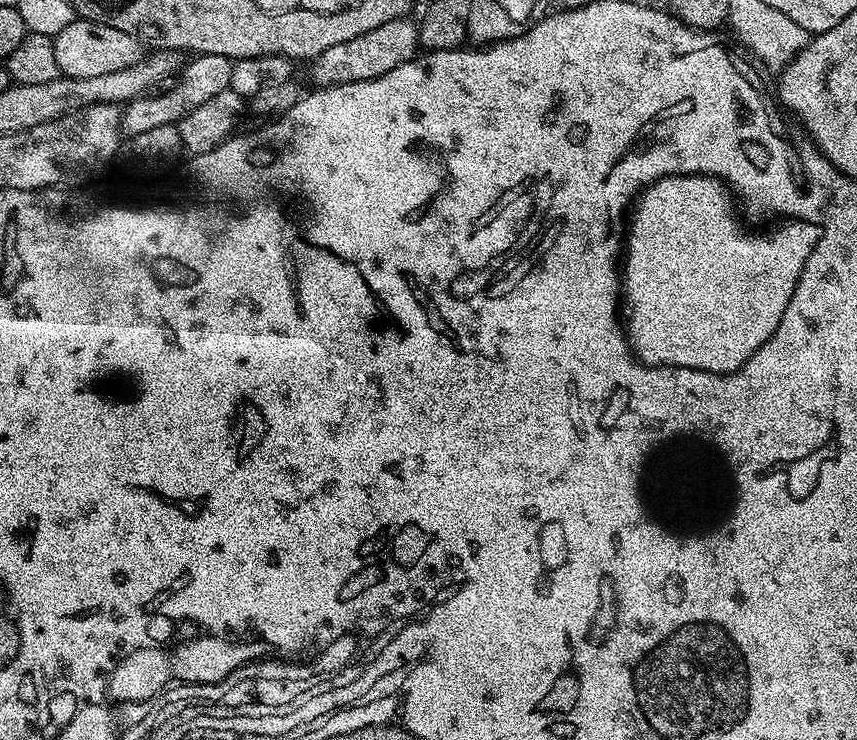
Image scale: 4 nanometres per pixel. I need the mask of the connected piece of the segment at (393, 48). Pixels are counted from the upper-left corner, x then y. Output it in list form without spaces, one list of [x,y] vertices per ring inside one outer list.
[[[401,18],[386,22],[386,26],[370,30],[370,34],[362,34],[351,42],[338,42],[338,46],[330,46],[330,50],[311,61],[313,85],[329,88],[332,84],[366,82],[382,78],[382,74],[390,74],[390,70],[402,66],[402,62],[410,62],[421,51],[420,29],[410,21],[411,19]]]

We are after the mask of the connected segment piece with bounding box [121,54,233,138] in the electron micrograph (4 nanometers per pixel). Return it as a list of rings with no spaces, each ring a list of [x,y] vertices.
[[[196,54],[184,68],[184,73],[180,76],[180,81],[175,81],[174,86],[169,87],[168,92],[154,96],[146,94],[129,101],[123,107],[123,118],[121,129],[127,137],[144,134],[155,127],[166,126],[167,124],[179,125],[190,110],[198,110],[198,106],[210,102],[210,98],[215,98],[217,94],[229,91],[232,87],[230,74],[232,73],[233,61],[228,60],[222,54]]]

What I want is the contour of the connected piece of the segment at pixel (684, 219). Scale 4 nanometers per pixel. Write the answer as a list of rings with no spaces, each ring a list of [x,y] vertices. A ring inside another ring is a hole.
[[[667,176],[648,185],[635,201],[626,224],[626,243],[622,248],[622,316],[626,321],[628,342],[641,364],[693,368],[721,374],[736,372],[772,337],[774,330],[778,330],[778,322],[782,322],[782,314],[786,314],[786,306],[790,306],[790,298],[798,286],[800,275],[806,271],[807,264],[804,263],[811,258],[816,243],[821,243],[822,229],[805,220],[789,219],[770,229],[765,236],[760,232],[747,232],[735,216],[736,208],[732,200],[734,196],[728,185],[715,176]],[[760,319],[768,320],[768,324],[755,324],[755,320]]]

